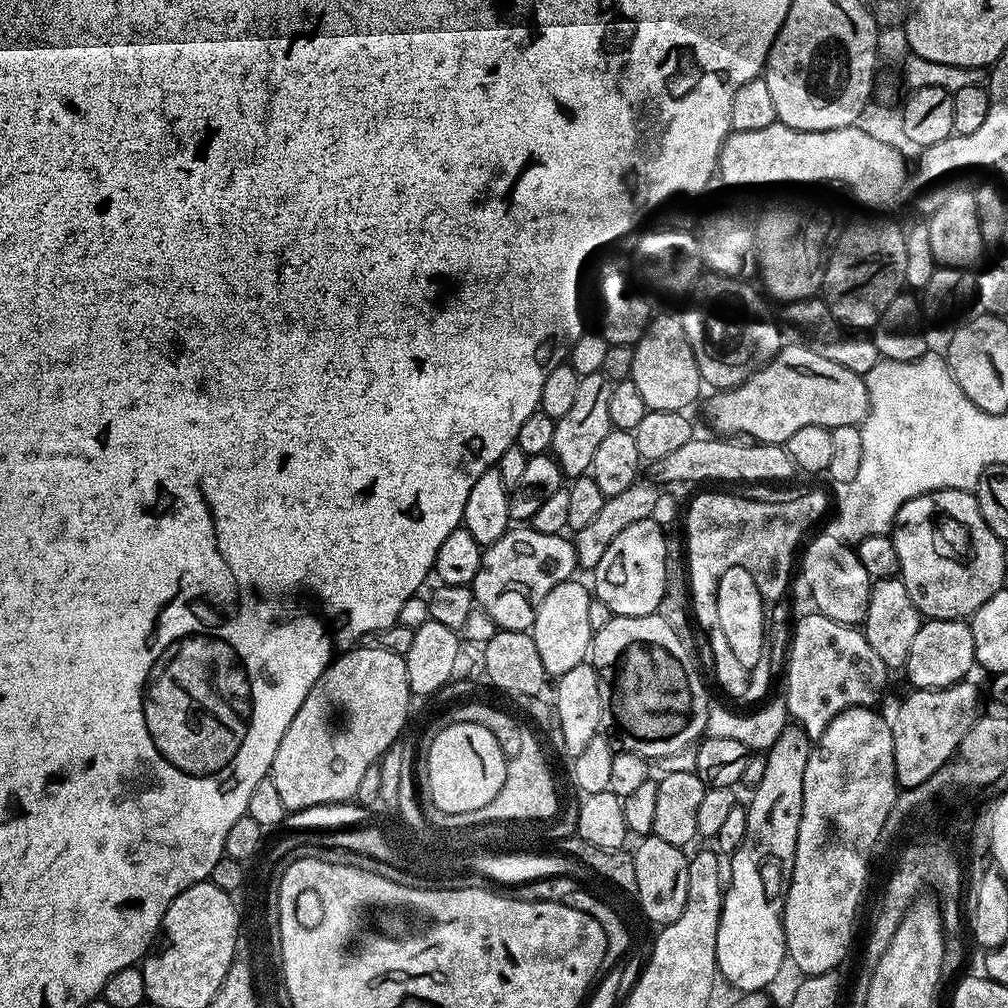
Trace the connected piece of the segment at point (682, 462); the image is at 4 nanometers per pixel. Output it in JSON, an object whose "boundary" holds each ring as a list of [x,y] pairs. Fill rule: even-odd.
{"boundary":[[[693,438],[688,440],[684,446],[679,446],[678,450],[673,450],[670,454],[666,454],[662,459],[655,461],[651,465],[651,475],[655,477],[661,485],[664,484],[700,484],[696,486],[704,486],[707,480],[717,480],[717,485],[732,486],[728,484],[745,485],[771,485],[780,486],[788,480],[792,475],[797,475],[798,469],[794,458],[790,458],[787,447],[782,444],[762,444],[759,442],[741,442],[736,438],[712,438],[716,440],[699,440]]]}

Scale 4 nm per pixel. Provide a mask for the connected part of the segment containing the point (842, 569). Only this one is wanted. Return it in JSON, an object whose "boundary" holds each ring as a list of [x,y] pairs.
{"boundary":[[[835,534],[816,536],[810,540],[807,541],[808,549],[804,552],[804,580],[816,603],[813,604],[815,611],[826,618],[834,618],[834,622],[863,625],[874,581],[866,574],[866,566],[862,566],[855,547]]]}

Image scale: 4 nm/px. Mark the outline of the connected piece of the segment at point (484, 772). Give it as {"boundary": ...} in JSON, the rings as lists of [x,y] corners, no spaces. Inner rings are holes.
{"boundary":[[[451,724],[436,736],[428,747],[428,771],[426,777],[430,784],[430,798],[438,812],[446,814],[470,814],[470,810],[482,810],[490,798],[502,790],[502,782],[506,782],[506,770],[509,757],[505,756],[502,746],[498,746],[498,738],[486,730],[486,726],[477,724]]]}

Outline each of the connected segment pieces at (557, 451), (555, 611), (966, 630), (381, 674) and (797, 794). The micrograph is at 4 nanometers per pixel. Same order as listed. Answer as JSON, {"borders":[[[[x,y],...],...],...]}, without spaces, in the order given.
{"borders":[[[[598,371],[580,377],[574,406],[567,414],[562,414],[554,426],[554,442],[550,449],[551,456],[556,459],[565,477],[583,476],[594,462],[594,454],[606,434],[613,431],[610,422],[610,390],[613,381],[607,380],[603,372]]],[[[573,578],[554,586],[546,598],[542,598],[542,606],[538,606],[538,614],[530,629],[534,638],[534,646],[538,646],[538,654],[542,657],[542,666],[549,677],[559,678],[566,670],[574,670],[574,666],[585,663],[589,659],[592,647],[593,630],[590,626],[590,602],[593,597]]],[[[930,620],[921,623],[918,635],[910,645],[903,671],[908,672],[908,680],[913,689],[945,688],[959,684],[976,664],[974,654],[974,634],[968,620]]],[[[364,646],[353,647],[328,665],[318,682],[314,682],[310,694],[306,694],[306,702],[298,706],[294,722],[286,726],[282,742],[278,742],[278,754],[274,754],[270,778],[282,798],[282,806],[289,813],[316,808],[319,804],[336,804],[339,800],[351,801],[365,771],[395,745],[392,743],[399,738],[408,720],[410,693],[404,658],[375,646],[360,647]]],[[[793,723],[778,734],[778,742],[766,750],[766,772],[762,782],[750,792],[752,801],[746,804],[746,834],[735,852],[731,853],[732,869],[726,872],[724,905],[718,922],[718,946],[716,947],[717,973],[737,993],[758,992],[767,989],[768,983],[786,964],[784,951],[784,903],[794,870],[794,850],[798,842],[798,822],[802,818],[802,774],[806,774],[806,762],[812,753],[813,741]]]]}

